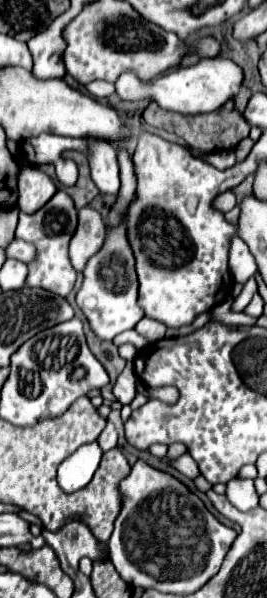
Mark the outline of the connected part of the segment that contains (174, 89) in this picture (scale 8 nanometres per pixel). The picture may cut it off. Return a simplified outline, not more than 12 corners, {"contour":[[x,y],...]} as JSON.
{"contour":[[203,58],[141,80],[115,82],[121,100],[203,114],[223,106],[243,82],[227,58]]}

